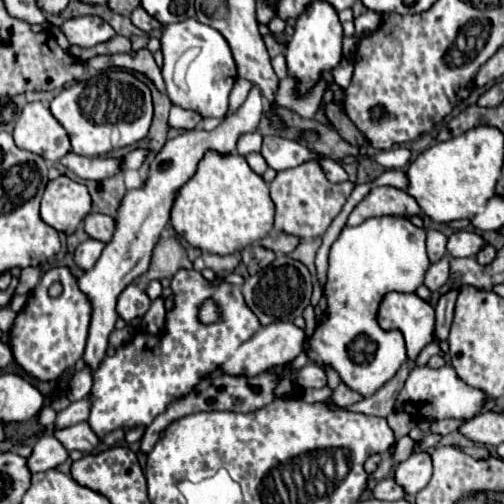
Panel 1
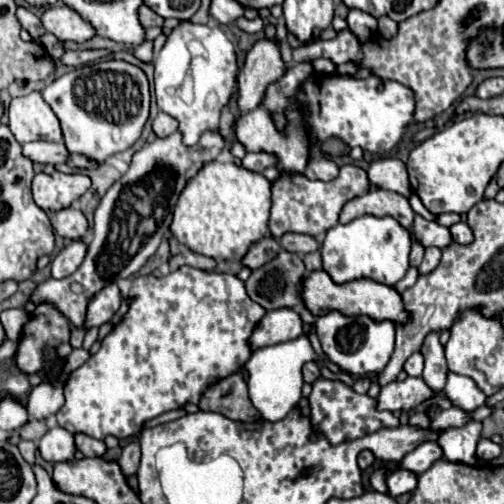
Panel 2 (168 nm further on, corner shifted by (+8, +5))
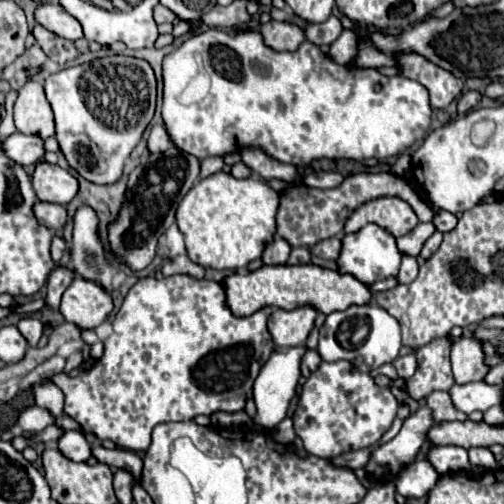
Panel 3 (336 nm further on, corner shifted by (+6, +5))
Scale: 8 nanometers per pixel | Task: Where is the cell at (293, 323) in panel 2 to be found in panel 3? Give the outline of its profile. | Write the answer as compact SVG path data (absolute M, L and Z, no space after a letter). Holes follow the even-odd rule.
M310 305L296 307L292 311L274 309L268 319L268 329L274 337L274 345L304 345L308 333L314 329L318 311Z

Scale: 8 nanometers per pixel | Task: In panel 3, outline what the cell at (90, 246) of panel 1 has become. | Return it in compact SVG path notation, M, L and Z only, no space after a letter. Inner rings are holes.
M56 267L54 273L48 279L48 293L46 293L46 305L52 309L58 309L60 305L60 297L64 293L64 289L70 285L70 281L74 279L74 273L66 267Z

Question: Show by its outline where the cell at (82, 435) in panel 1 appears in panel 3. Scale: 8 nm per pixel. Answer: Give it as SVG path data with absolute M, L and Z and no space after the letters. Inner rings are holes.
M94 447L92 453L100 463L106 463L116 469L126 469L132 473L136 483L142 481L142 457L138 453L128 451L128 449L112 449L110 451L104 447Z

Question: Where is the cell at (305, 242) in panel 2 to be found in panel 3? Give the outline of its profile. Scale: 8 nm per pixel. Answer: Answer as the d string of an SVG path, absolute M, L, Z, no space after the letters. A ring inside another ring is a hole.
M330 237L330 239L326 239L326 241L316 243L316 245L312 247L312 253L318 255L318 257L322 257L322 259L336 261L336 259L340 257L340 249L342 249L340 243L342 243L340 237Z

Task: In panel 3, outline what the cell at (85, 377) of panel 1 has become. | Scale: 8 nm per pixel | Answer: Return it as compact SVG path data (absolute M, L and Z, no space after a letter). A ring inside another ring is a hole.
M74 277L70 287L62 295L60 313L66 321L76 323L82 329L96 329L112 311L112 297L98 283Z

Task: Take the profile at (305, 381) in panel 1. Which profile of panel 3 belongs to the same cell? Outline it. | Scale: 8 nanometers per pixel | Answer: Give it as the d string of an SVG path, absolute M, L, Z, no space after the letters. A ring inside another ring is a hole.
M306 349L306 353L302 355L302 365L300 365L300 371L304 377L310 377L310 373L320 365L320 357L318 357L318 351L314 349Z

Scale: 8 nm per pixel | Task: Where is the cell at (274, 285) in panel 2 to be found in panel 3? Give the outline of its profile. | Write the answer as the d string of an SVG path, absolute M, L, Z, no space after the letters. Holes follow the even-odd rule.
M294 247L288 259L290 265L298 265L298 263L310 263L310 249L308 247Z

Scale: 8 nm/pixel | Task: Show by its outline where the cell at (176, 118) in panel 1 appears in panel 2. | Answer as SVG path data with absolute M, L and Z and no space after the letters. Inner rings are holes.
M158 113L158 117L152 123L152 129L158 137L166 137L178 129L178 121L168 113Z

